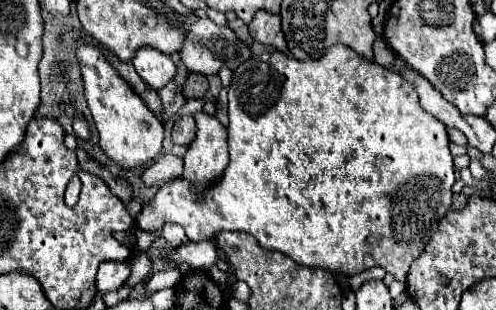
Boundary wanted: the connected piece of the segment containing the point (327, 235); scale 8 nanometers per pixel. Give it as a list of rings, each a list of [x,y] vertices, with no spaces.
[[[343,44],[327,48],[321,58],[317,60],[295,60],[291,56],[285,56],[283,52],[263,52],[259,56],[249,58],[233,72],[233,82],[229,86],[229,124],[227,127],[227,141],[229,148],[229,166],[223,174],[223,178],[205,190],[205,200],[197,196],[189,182],[183,178],[177,178],[173,182],[163,184],[155,198],[147,204],[147,210],[141,210],[137,216],[139,228],[143,230],[161,230],[163,224],[175,222],[183,226],[189,240],[199,242],[203,238],[211,238],[217,230],[243,230],[257,238],[257,242],[265,250],[279,250],[293,258],[301,266],[309,268],[325,268],[331,272],[343,272],[347,276],[361,274],[373,266],[383,266],[387,272],[391,272],[399,282],[405,282],[411,262],[419,256],[419,252],[425,248],[427,240],[435,234],[437,222],[443,218],[443,214],[451,208],[451,186],[455,182],[455,168],[453,168],[453,156],[449,150],[449,134],[447,128],[429,112],[425,112],[419,104],[419,96],[415,88],[393,70],[379,66],[357,52],[351,52],[351,48],[343,48]]]

